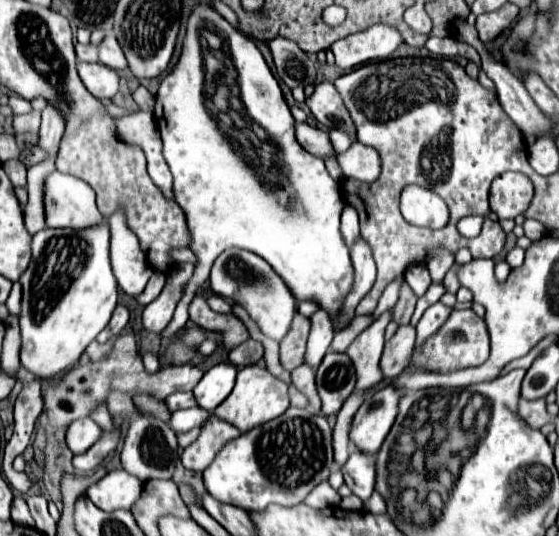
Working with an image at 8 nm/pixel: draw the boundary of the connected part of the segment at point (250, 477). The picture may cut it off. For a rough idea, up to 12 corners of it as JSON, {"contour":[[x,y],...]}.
{"contour":[[290,407],[204,469],[220,503],[298,505],[334,463],[322,413]]}

